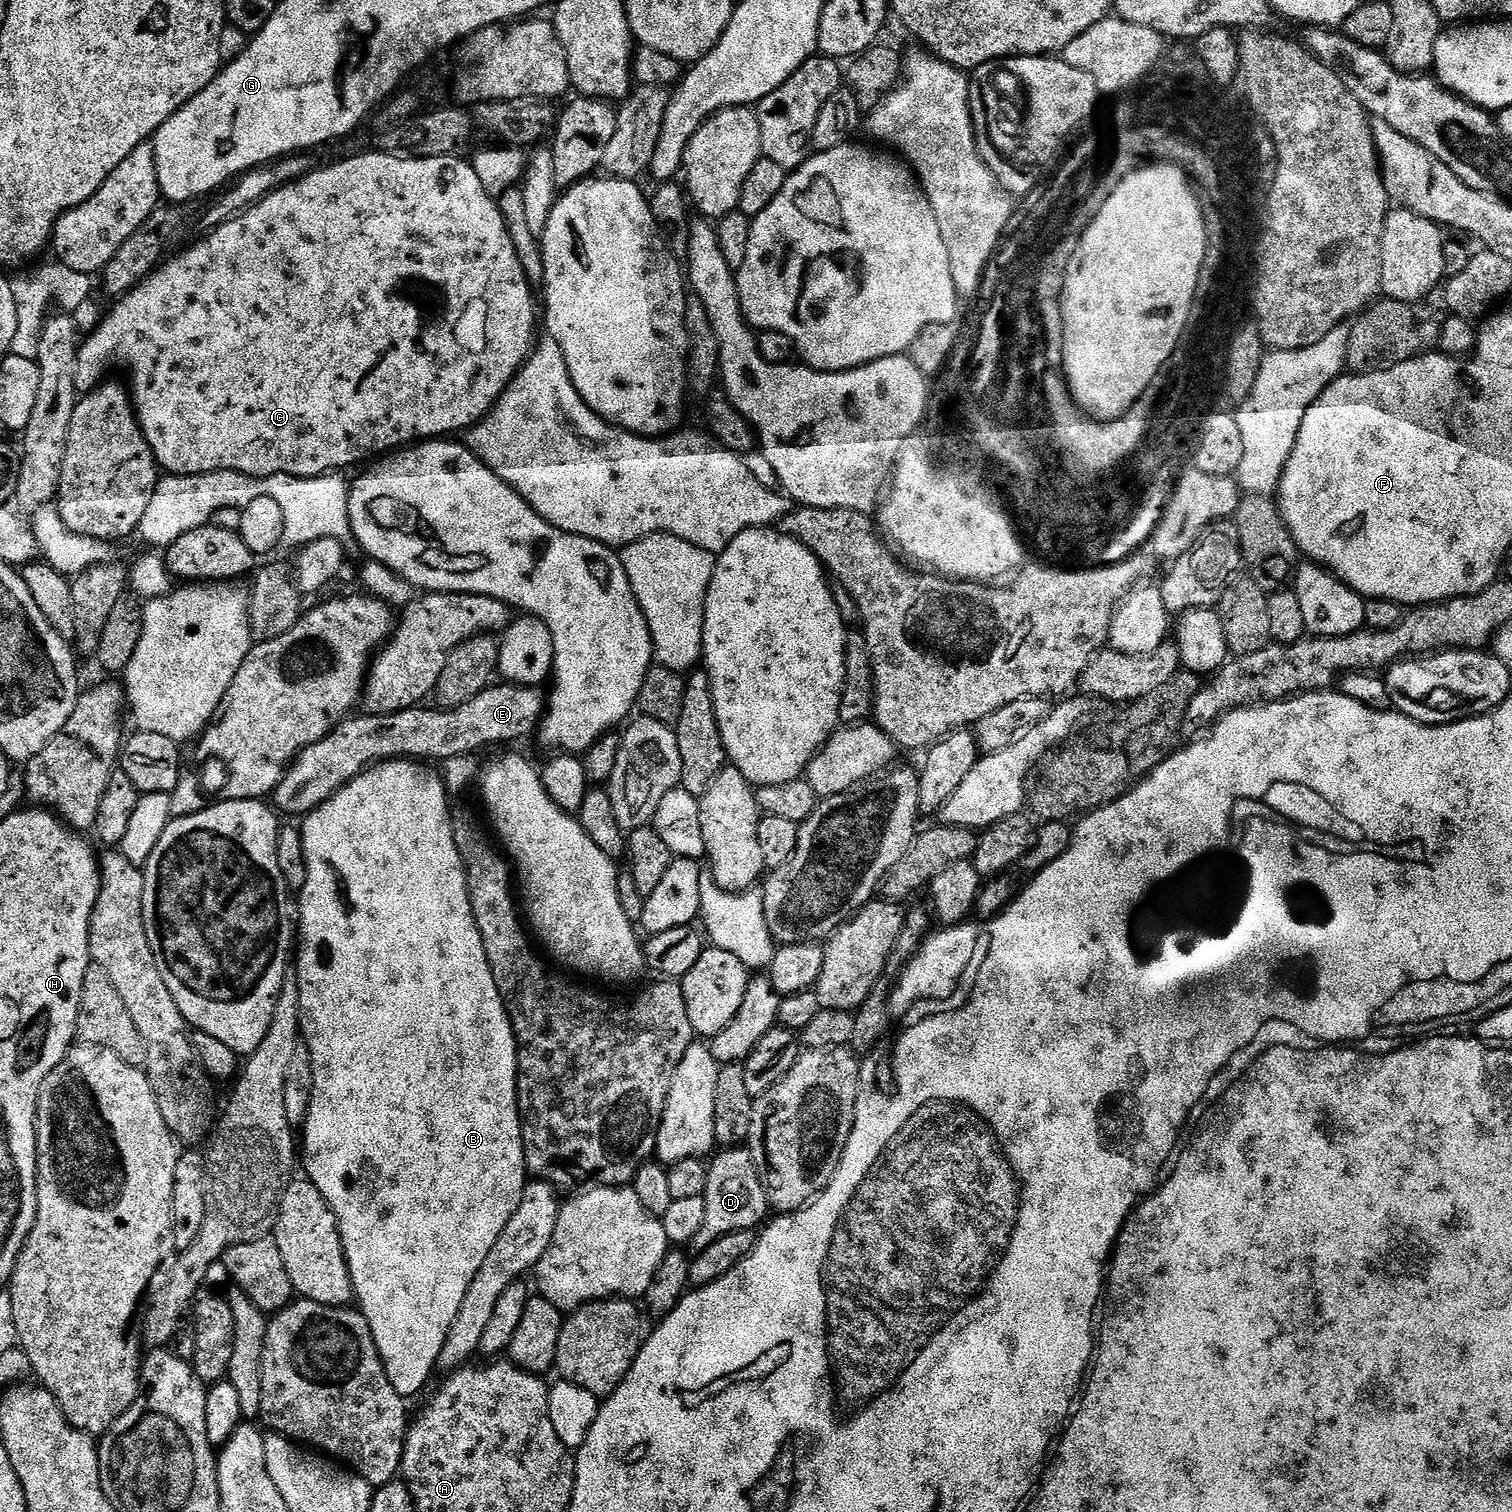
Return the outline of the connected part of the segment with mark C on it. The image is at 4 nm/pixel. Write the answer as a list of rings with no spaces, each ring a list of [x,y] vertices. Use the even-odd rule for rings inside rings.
[[[371,150],[371,151],[372,151],[372,152],[364,152],[364,153],[362,153],[362,154],[361,154],[361,156],[352,156],[352,157],[350,157],[350,158],[349,158],[349,160],[340,160],[340,161],[338,161],[338,162],[337,162],[337,164],[332,164],[332,165],[330,165],[330,166],[329,166],[329,168],[324,168],[324,166],[320,166],[320,167],[317,167],[317,169],[316,169],[316,171],[315,171],[315,172],[311,172],[311,173],[310,173],[310,174],[306,174],[306,175],[305,175],[305,176],[304,176],[304,177],[303,177],[303,178],[301,178],[301,180],[295,180],[295,182],[293,182],[293,183],[292,183],[292,184],[287,184],[287,185],[286,185],[286,186],[282,186],[282,187],[281,187],[281,188],[279,188],[279,189],[278,189],[278,190],[274,190],[274,191],[273,191],[273,192],[271,192],[271,193],[270,193],[270,194],[269,194],[269,196],[266,196],[266,197],[264,197],[264,198],[262,198],[262,200],[261,200],[261,201],[260,201],[260,202],[258,202],[258,203],[257,203],[257,204],[255,204],[255,205],[254,205],[254,206],[253,206],[253,208],[248,208],[248,209],[247,209],[247,210],[245,210],[245,211],[244,211],[244,212],[243,212],[243,213],[242,213],[242,214],[241,214],[241,215],[240,215],[240,216],[236,216],[236,217],[235,217],[235,218],[233,218],[233,219],[232,219],[232,220],[228,220],[228,221],[227,221],[227,222],[226,222],[226,223],[224,223],[224,224],[220,224],[220,225],[218,225],[218,226],[217,226],[217,228],[213,228],[213,229],[212,229],[212,231],[211,231],[211,232],[209,232],[209,233],[207,233],[207,235],[205,235],[205,236],[204,236],[204,237],[203,237],[203,238],[200,238],[200,241],[198,241],[198,242],[197,242],[197,244],[192,244],[192,245],[190,245],[190,246],[189,246],[189,248],[188,248],[188,249],[186,249],[186,250],[185,250],[185,252],[180,252],[180,253],[178,253],[178,254],[177,254],[177,256],[176,256],[176,257],[174,257],[174,258],[173,258],[173,260],[169,260],[169,258],[168,258],[168,259],[165,259],[165,260],[164,260],[164,261],[163,261],[163,263],[161,263],[161,264],[160,264],[160,265],[159,265],[159,267],[157,267],[157,268],[156,268],[156,269],[155,269],[155,270],[153,270],[153,271],[152,271],[152,272],[151,272],[151,273],[149,273],[149,275],[148,275],[148,276],[145,276],[145,277],[144,277],[144,280],[143,280],[143,281],[141,281],[141,283],[140,283],[140,284],[139,284],[139,285],[137,285],[137,287],[136,287],[136,288],[132,288],[132,289],[130,289],[130,291],[129,291],[129,292],[127,292],[127,293],[125,293],[125,294],[124,294],[124,295],[123,295],[123,296],[121,296],[121,297],[119,297],[119,299],[117,299],[117,300],[116,300],[116,301],[115,301],[115,303],[113,303],[113,304],[116,304],[116,305],[114,305],[114,306],[113,306],[113,308],[112,308],[112,309],[110,309],[110,310],[109,310],[109,312],[108,312],[108,309],[107,309],[107,311],[105,311],[105,312],[104,312],[104,313],[103,313],[103,316],[102,316],[102,319],[101,319],[101,321],[100,321],[100,324],[99,324],[99,325],[97,325],[97,327],[96,327],[96,328],[95,328],[95,329],[93,329],[93,331],[92,331],[92,332],[89,332],[89,333],[87,333],[87,335],[85,335],[85,336],[84,336],[84,337],[83,337],[83,340],[82,340],[82,343],[81,343],[81,345],[80,345],[80,349],[79,349],[79,350],[78,350],[78,362],[77,362],[77,363],[76,363],[76,391],[77,391],[77,393],[80,393],[80,394],[83,394],[83,393],[86,393],[86,392],[89,392],[89,391],[90,391],[90,390],[91,390],[91,389],[92,389],[92,388],[94,388],[94,387],[96,387],[96,385],[97,385],[97,384],[99,384],[99,383],[101,383],[101,381],[103,381],[103,380],[104,380],[104,379],[105,379],[105,377],[107,377],[107,376],[108,376],[108,375],[109,375],[109,373],[111,373],[111,372],[108,372],[108,371],[110,371],[110,370],[111,370],[111,368],[116,368],[116,367],[120,367],[120,368],[128,368],[128,372],[129,372],[129,374],[130,374],[130,375],[132,375],[132,384],[131,384],[131,383],[130,383],[130,399],[131,399],[131,401],[132,401],[132,407],[133,407],[133,408],[135,408],[135,409],[136,409],[136,421],[137,421],[137,422],[138,422],[138,423],[140,423],[140,429],[141,429],[141,430],[142,430],[142,434],[143,434],[143,435],[144,435],[144,437],[145,437],[145,438],[146,438],[146,442],[147,442],[147,443],[148,443],[148,445],[149,445],[149,446],[150,446],[150,450],[151,450],[151,451],[152,451],[152,453],[153,453],[153,454],[154,454],[154,458],[155,458],[155,459],[156,459],[156,462],[157,462],[157,465],[159,465],[159,467],[160,467],[160,468],[161,468],[161,469],[163,469],[163,471],[164,471],[164,472],[165,472],[165,473],[168,473],[168,474],[175,474],[175,475],[178,475],[178,476],[197,476],[197,475],[198,475],[198,474],[206,474],[206,473],[207,473],[207,472],[221,472],[221,471],[222,471],[222,470],[230,470],[230,471],[231,471],[231,472],[241,472],[241,474],[242,474],[242,475],[244,475],[244,476],[255,476],[255,477],[257,477],[257,478],[263,478],[263,477],[266,477],[266,476],[322,476],[322,475],[325,475],[325,474],[332,474],[332,473],[335,473],[335,472],[336,472],[336,471],[337,471],[337,470],[344,470],[344,469],[340,469],[340,468],[348,468],[348,467],[350,467],[350,466],[351,466],[351,464],[360,464],[360,463],[362,463],[362,462],[363,462],[363,460],[368,460],[368,459],[370,459],[370,458],[371,458],[371,456],[376,456],[376,457],[375,457],[375,458],[380,458],[380,457],[383,457],[383,456],[384,456],[384,455],[385,455],[385,454],[392,454],[392,453],[395,453],[395,452],[396,452],[396,451],[397,451],[397,450],[400,450],[400,449],[403,449],[403,448],[404,448],[404,447],[405,447],[405,446],[411,446],[411,445],[413,445],[413,444],[415,444],[415,443],[417,443],[417,442],[423,442],[423,441],[425,441],[425,440],[435,440],[435,439],[437,439],[437,438],[448,438],[448,437],[451,437],[451,436],[452,436],[452,435],[453,435],[453,434],[456,434],[456,433],[452,433],[452,432],[460,432],[460,431],[461,431],[461,432],[460,432],[460,433],[463,433],[463,432],[464,432],[464,431],[465,431],[465,430],[467,430],[467,429],[469,429],[469,428],[471,428],[471,427],[472,427],[472,425],[473,425],[473,424],[476,424],[476,423],[477,423],[477,422],[478,422],[478,421],[480,421],[480,420],[481,420],[481,418],[482,418],[482,417],[483,417],[483,416],[487,416],[487,415],[488,415],[488,413],[489,413],[489,412],[491,412],[491,411],[492,411],[492,407],[493,407],[493,406],[495,406],[495,404],[496,404],[496,403],[497,403],[497,401],[499,401],[499,400],[500,400],[500,395],[502,395],[502,393],[504,393],[504,392],[505,392],[505,390],[506,390],[506,389],[508,389],[508,383],[509,383],[509,382],[511,382],[511,380],[512,380],[512,379],[513,379],[513,378],[514,378],[514,377],[516,377],[516,374],[517,374],[517,372],[519,372],[519,371],[520,371],[520,367],[522,367],[522,366],[523,366],[523,365],[524,365],[524,362],[525,362],[525,360],[527,360],[527,359],[528,359],[528,357],[529,357],[529,355],[530,355],[530,353],[531,353],[531,351],[532,351],[532,349],[533,349],[533,347],[534,347],[534,339],[533,339],[533,340],[532,340],[532,335],[534,335],[534,334],[535,334],[535,332],[536,332],[536,320],[537,320],[537,324],[538,324],[538,300],[537,300],[537,297],[536,297],[536,300],[535,300],[535,298],[534,298],[534,297],[532,297],[532,292],[534,292],[534,290],[533,290],[533,287],[532,287],[532,286],[531,286],[531,285],[530,285],[530,284],[529,284],[529,283],[528,283],[528,279],[527,279],[527,278],[526,278],[526,276],[525,276],[525,274],[524,274],[524,271],[523,271],[523,270],[522,270],[522,262],[518,262],[518,254],[514,254],[514,242],[513,242],[513,241],[512,241],[512,239],[511,239],[511,238],[510,238],[510,234],[509,234],[509,233],[508,233],[508,227],[507,227],[507,226],[506,226],[506,222],[505,222],[505,221],[504,221],[504,216],[503,216],[503,215],[502,215],[502,214],[501,214],[501,213],[500,213],[500,205],[499,205],[499,203],[498,203],[498,200],[497,200],[497,197],[494,197],[494,196],[492,196],[492,195],[491,195],[491,194],[489,194],[489,192],[488,192],[488,191],[487,191],[487,190],[486,190],[486,186],[482,186],[482,181],[480,181],[480,179],[478,179],[478,174],[474,174],[474,170],[473,170],[473,169],[472,169],[472,165],[471,165],[471,163],[469,163],[469,161],[468,161],[468,160],[467,160],[467,159],[464,159],[464,158],[461,158],[461,157],[459,157],[459,156],[447,156],[447,157],[446,157],[446,158],[398,158],[398,157],[397,157],[397,156],[391,156],[391,155],[390,155],[390,154],[386,154],[386,153],[385,153],[385,152],[381,152],[381,151],[379,151],[379,150]]]

